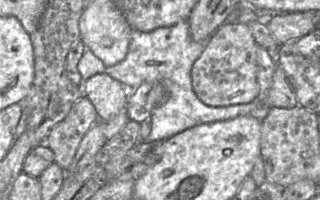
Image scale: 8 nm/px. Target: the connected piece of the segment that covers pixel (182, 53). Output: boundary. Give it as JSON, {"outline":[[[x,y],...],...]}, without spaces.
{"outline":[[[187,21],[157,28],[151,32],[132,30],[128,53],[123,61],[107,66],[91,50],[85,48],[78,62],[78,70],[83,82],[95,74],[104,73],[121,82],[128,90],[136,90],[144,82],[160,82],[165,87],[168,98],[152,110],[151,132],[144,142],[164,141],[194,126],[249,115],[260,105],[256,100],[246,104],[208,106],[197,97],[192,86],[191,71],[207,42],[208,40],[196,42],[191,38]]]}

